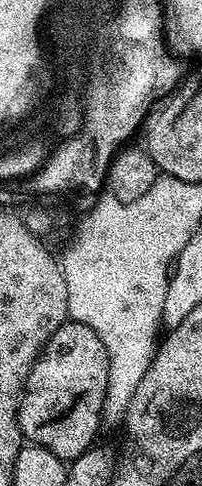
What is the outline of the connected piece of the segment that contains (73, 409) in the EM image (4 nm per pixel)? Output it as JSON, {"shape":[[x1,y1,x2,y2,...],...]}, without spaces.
{"shape":[[65,322,48,338,47,345,39,353,39,359,27,376,23,396,19,399,19,425,24,441,39,444,65,462,76,460,78,456,85,454,85,450,96,443,95,435,99,432,99,424,104,423,103,403,107,397,108,382,109,361,101,338,97,338,97,334,89,330,89,326]]}

